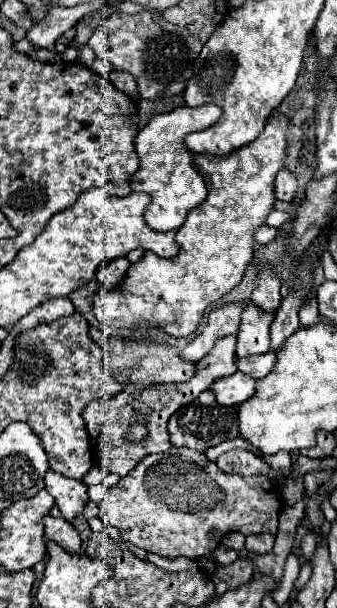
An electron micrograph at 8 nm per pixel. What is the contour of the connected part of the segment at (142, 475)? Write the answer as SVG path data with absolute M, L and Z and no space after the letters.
M172 447L166 453L144 457L134 471L118 481L116 487L108 487L106 499L100 503L100 519L108 525L118 527L122 537L136 547L148 549L162 557L186 555L190 559L200 559L210 555L220 545L222 537L230 531L238 531L242 535L274 535L278 531L280 507L280 491L276 491L276 485L268 477L212 475L212 463L206 459L204 453Z

